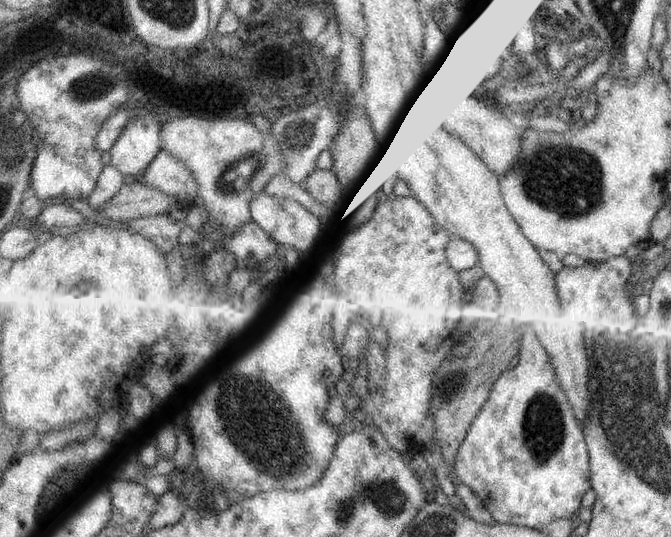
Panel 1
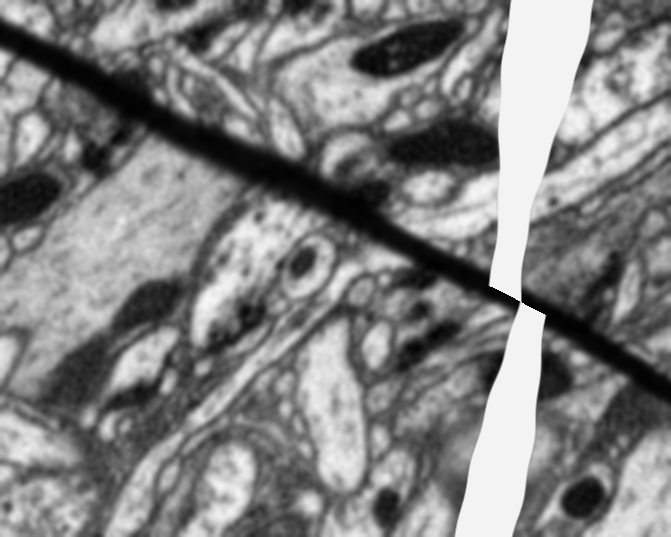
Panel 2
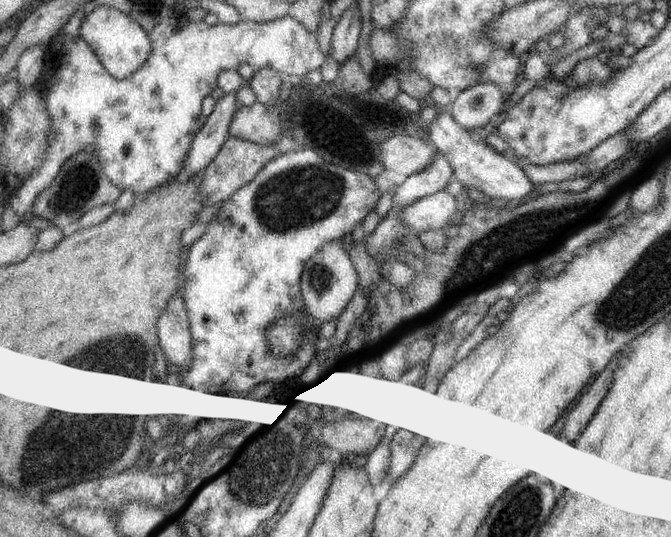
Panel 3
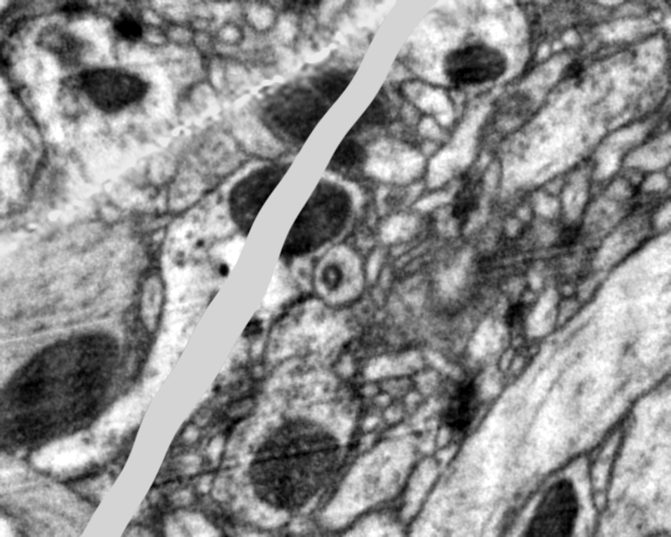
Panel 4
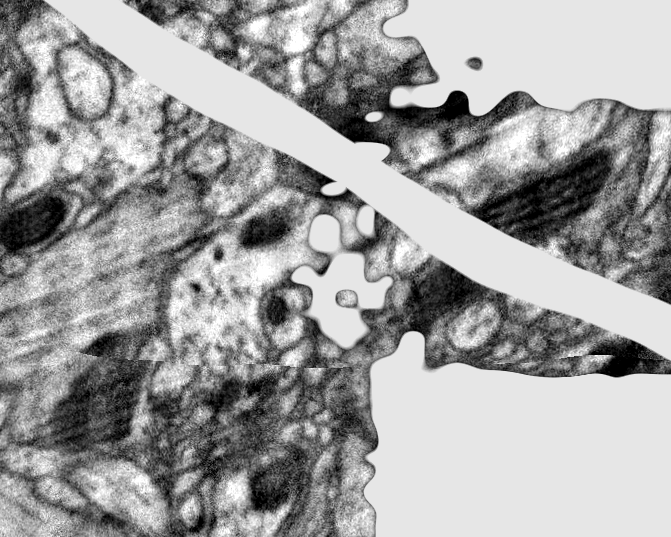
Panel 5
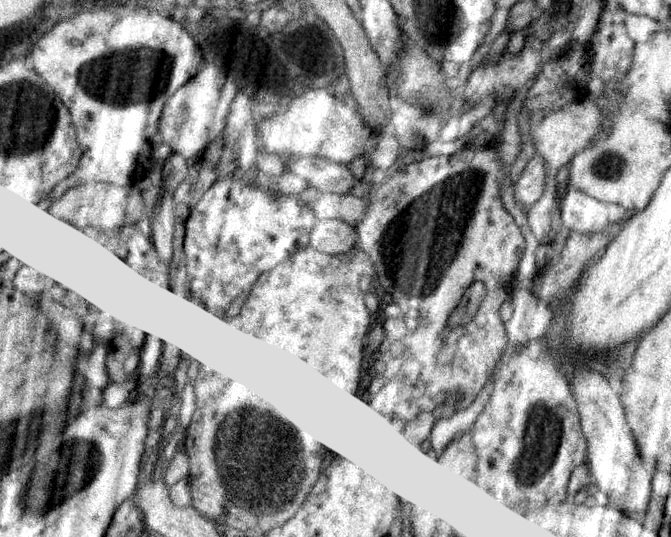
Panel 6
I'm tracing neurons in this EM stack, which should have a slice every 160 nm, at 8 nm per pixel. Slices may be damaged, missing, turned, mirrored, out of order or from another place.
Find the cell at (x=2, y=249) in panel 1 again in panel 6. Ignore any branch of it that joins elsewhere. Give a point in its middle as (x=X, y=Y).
(x=33, y=281)

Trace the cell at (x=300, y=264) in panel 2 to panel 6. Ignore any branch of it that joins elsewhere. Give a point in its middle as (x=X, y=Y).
(x=330, y=237)

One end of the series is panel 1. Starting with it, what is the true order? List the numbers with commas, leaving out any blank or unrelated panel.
1, 6, 4, 3, 5, 2

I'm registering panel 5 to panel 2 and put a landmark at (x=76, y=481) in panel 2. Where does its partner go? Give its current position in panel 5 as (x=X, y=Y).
(x=123, y=504)

